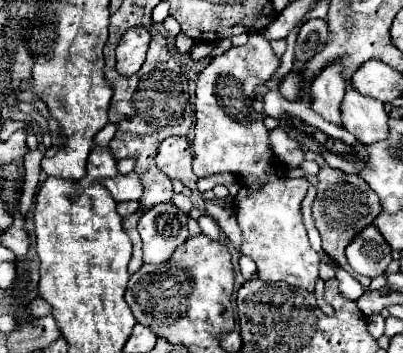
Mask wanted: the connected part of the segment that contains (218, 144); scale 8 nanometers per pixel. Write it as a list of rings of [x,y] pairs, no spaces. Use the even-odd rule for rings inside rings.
[[[252,33],[246,45],[232,47],[224,55],[214,57],[212,63],[198,75],[196,87],[196,135],[192,141],[194,149],[194,173],[198,177],[208,177],[216,173],[232,173],[238,175],[240,181],[238,195],[234,197],[234,211],[238,225],[244,235],[242,255],[248,255],[256,267],[258,275],[264,281],[286,281],[288,285],[300,287],[308,293],[314,293],[314,285],[318,281],[318,253],[310,247],[306,227],[302,221],[300,203],[306,197],[308,181],[306,179],[292,179],[286,173],[278,173],[272,167],[274,153],[270,151],[270,131],[264,125],[264,115],[256,113],[252,107],[252,93],[258,85],[264,85],[274,77],[280,67],[280,59],[270,47],[270,41],[262,33]]]

